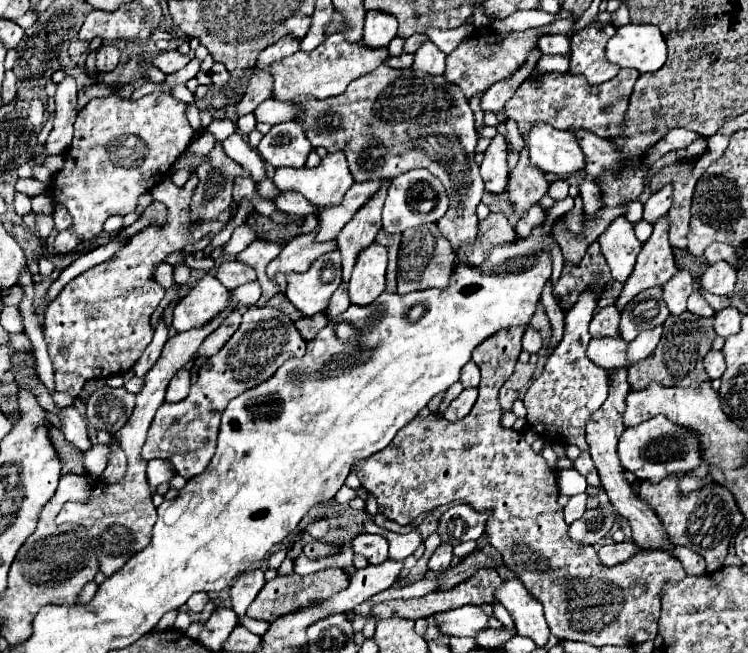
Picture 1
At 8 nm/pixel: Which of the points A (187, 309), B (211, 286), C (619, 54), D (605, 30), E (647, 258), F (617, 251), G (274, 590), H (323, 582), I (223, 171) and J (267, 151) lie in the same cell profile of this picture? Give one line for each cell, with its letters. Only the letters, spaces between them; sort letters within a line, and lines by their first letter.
A B
C
D
E
F
G H
I
J

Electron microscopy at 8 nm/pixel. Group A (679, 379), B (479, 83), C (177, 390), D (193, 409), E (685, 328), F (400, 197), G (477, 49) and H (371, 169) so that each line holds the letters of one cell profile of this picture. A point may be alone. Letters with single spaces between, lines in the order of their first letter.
A E
B G
C
D
F
H

